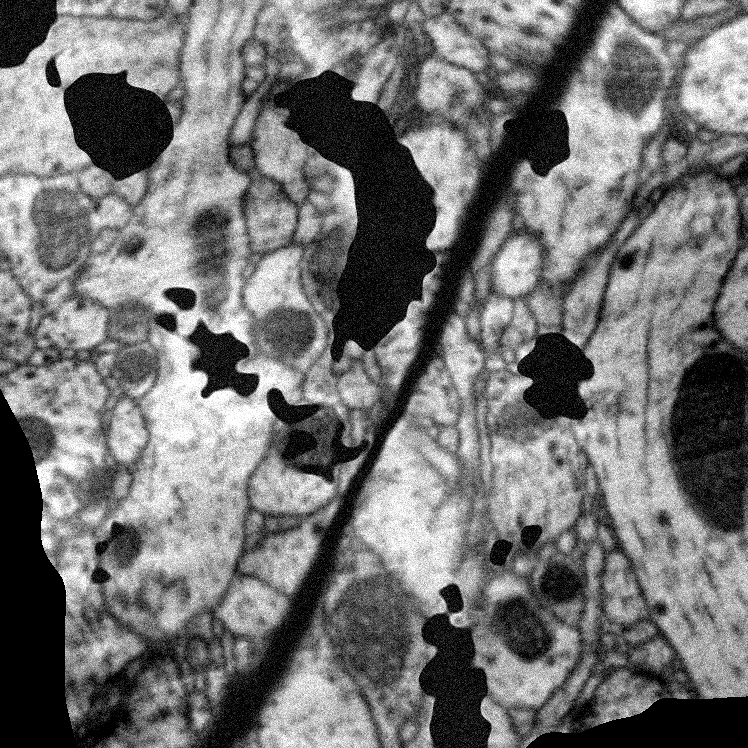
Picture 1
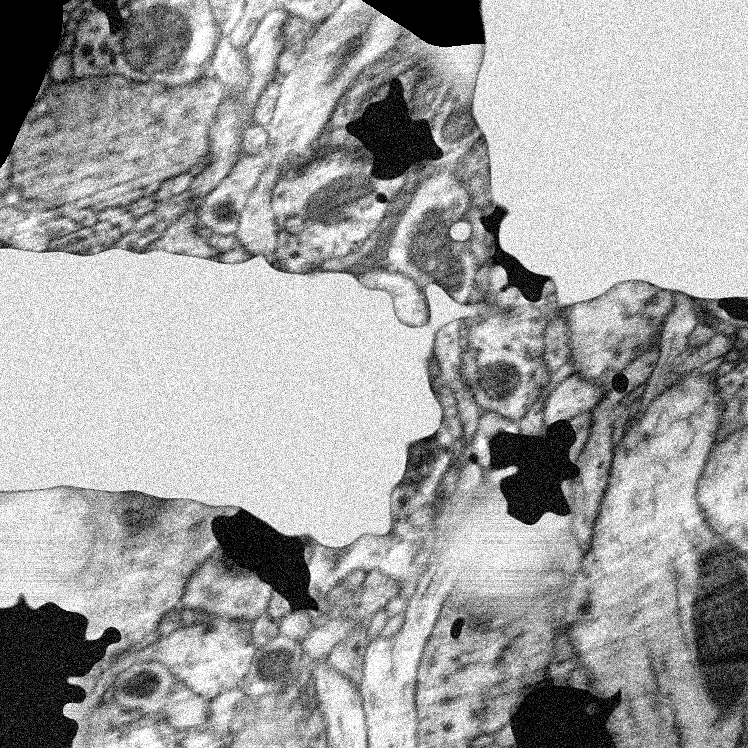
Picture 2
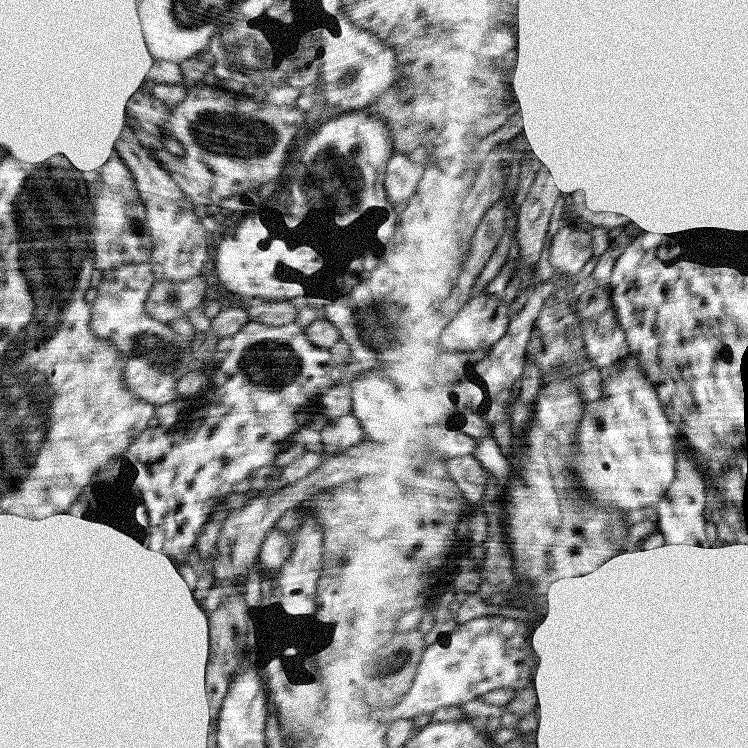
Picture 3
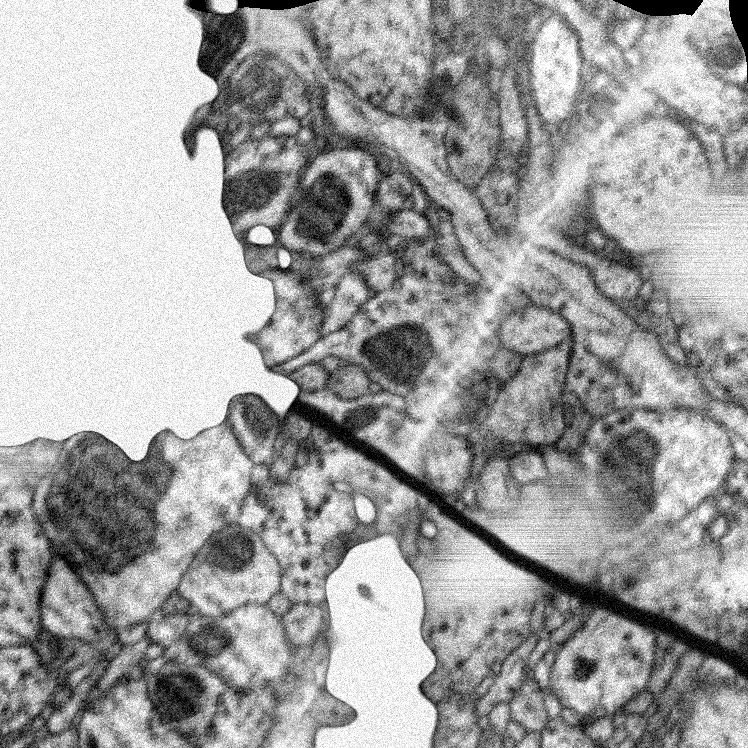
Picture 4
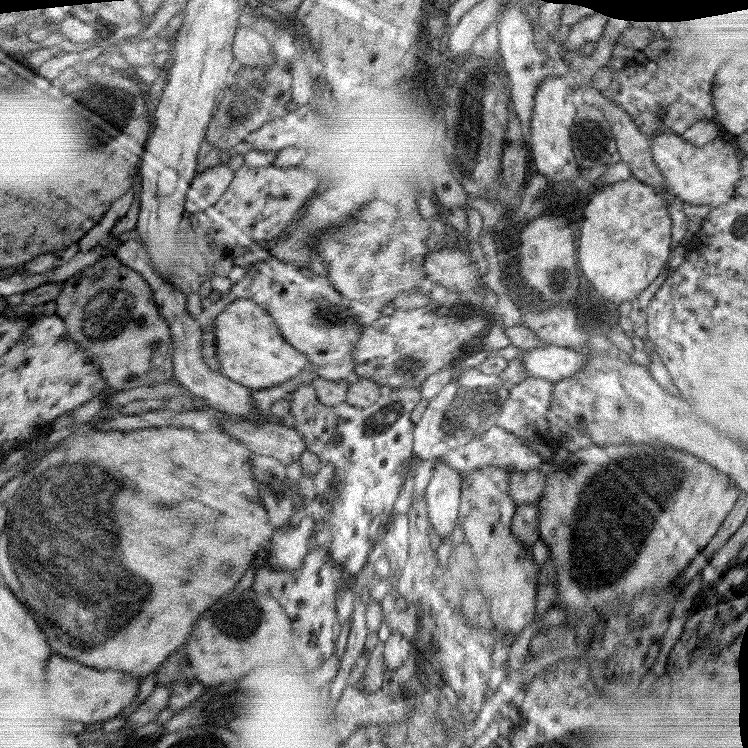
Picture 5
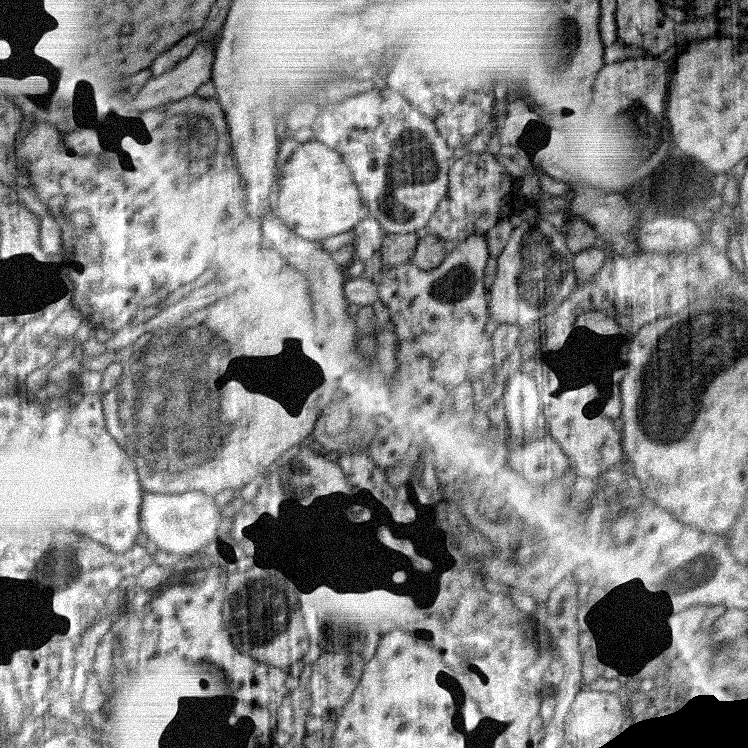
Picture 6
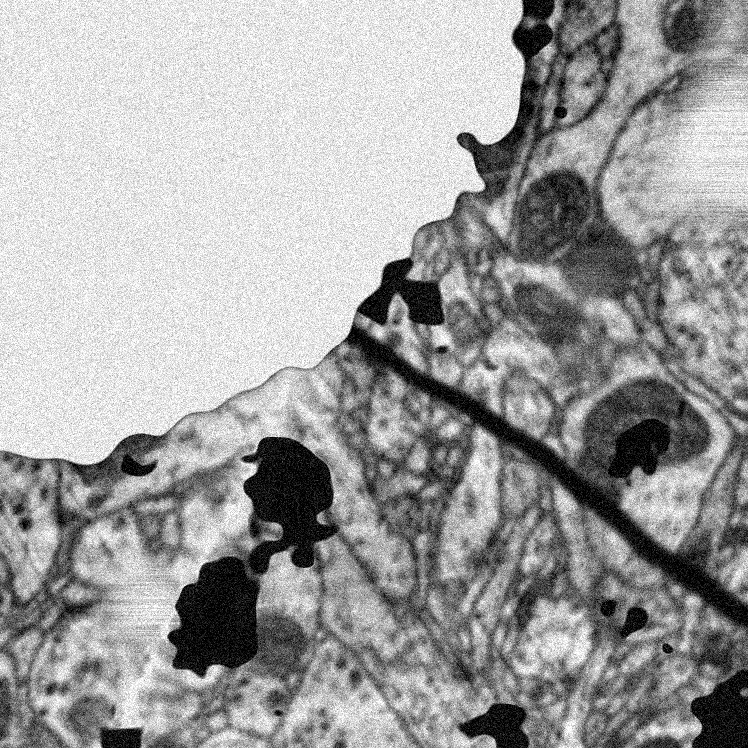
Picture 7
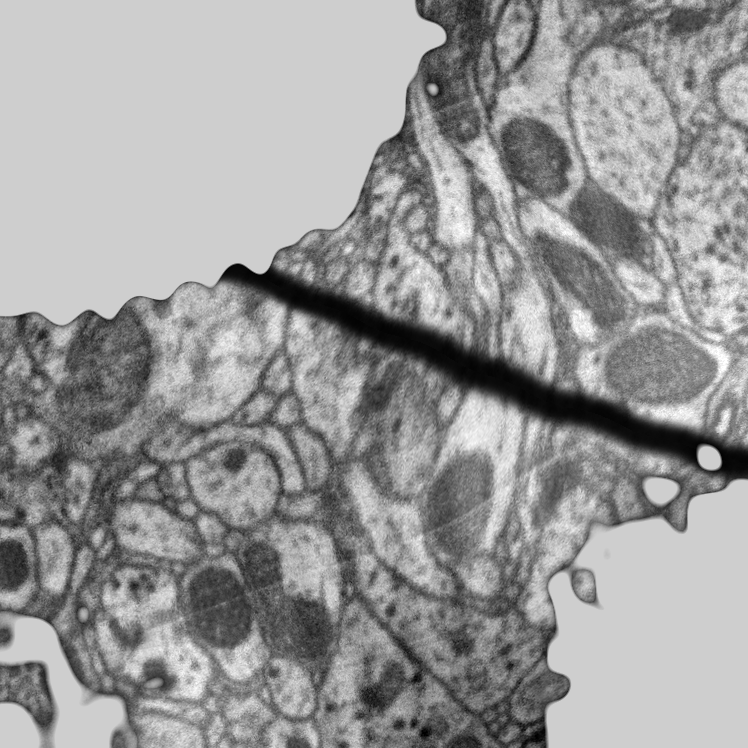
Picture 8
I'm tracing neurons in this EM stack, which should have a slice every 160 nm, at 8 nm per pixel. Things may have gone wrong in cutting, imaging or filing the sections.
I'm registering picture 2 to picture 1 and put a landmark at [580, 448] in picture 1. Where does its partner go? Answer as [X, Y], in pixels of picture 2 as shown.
[550, 650]

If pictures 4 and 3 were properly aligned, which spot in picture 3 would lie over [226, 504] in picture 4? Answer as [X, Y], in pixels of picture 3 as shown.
[113, 454]

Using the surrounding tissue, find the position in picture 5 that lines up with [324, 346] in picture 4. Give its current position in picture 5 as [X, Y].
[333, 363]

